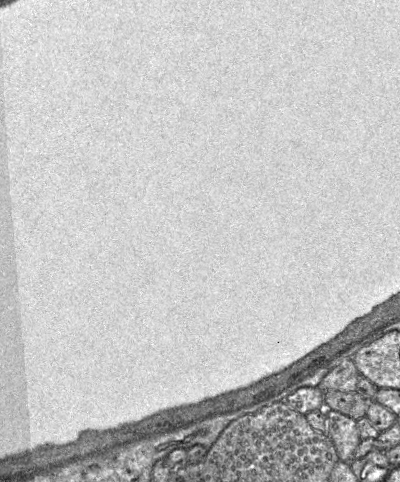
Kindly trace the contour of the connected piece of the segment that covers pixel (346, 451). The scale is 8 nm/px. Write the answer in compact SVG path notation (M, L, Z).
M326 410L328 436L340 461L351 462L361 439L354 419L334 410Z

